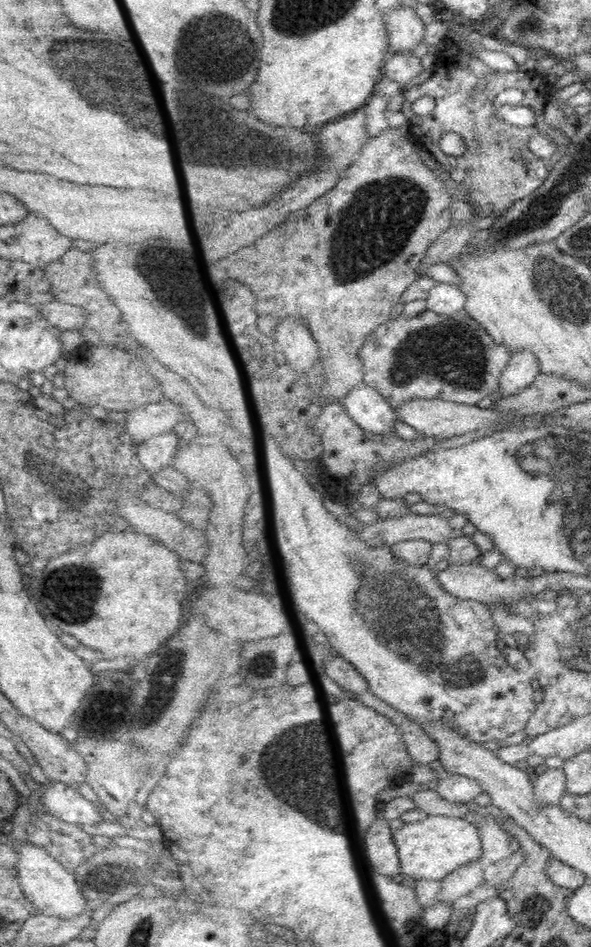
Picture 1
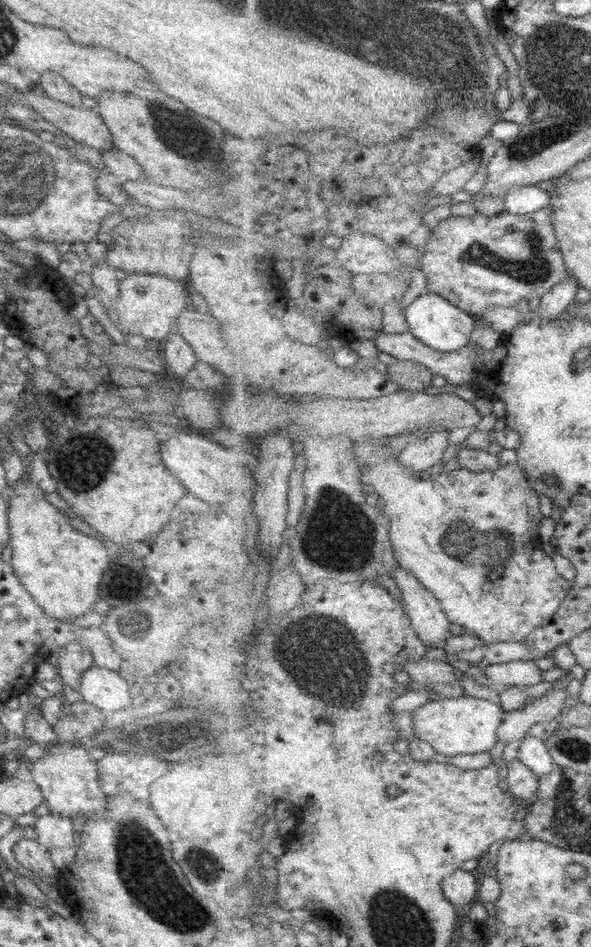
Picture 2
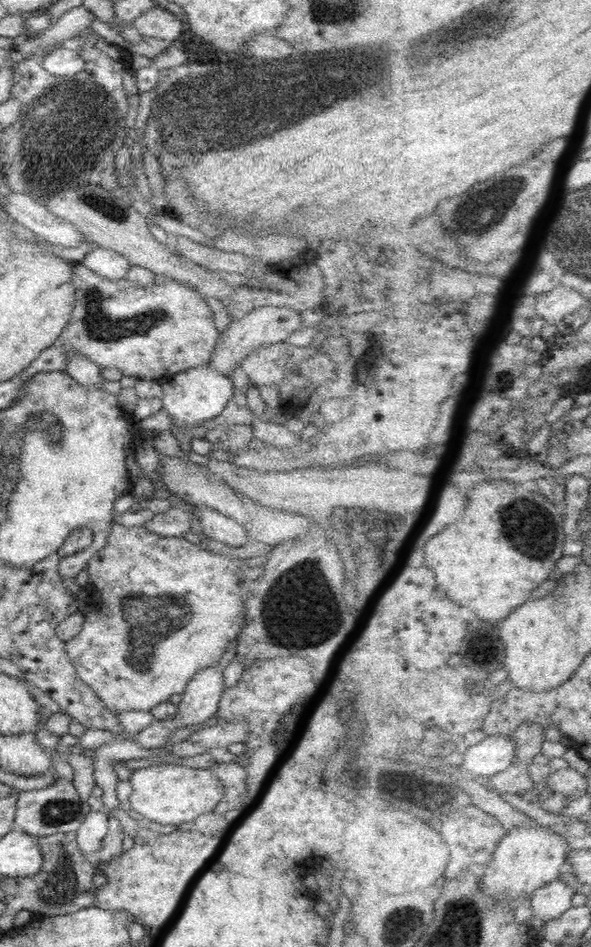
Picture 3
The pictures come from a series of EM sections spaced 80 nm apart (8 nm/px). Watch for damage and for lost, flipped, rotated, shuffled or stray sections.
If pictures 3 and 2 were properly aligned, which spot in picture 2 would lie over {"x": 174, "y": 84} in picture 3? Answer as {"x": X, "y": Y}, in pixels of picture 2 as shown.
{"x": 468, "y": 20}

